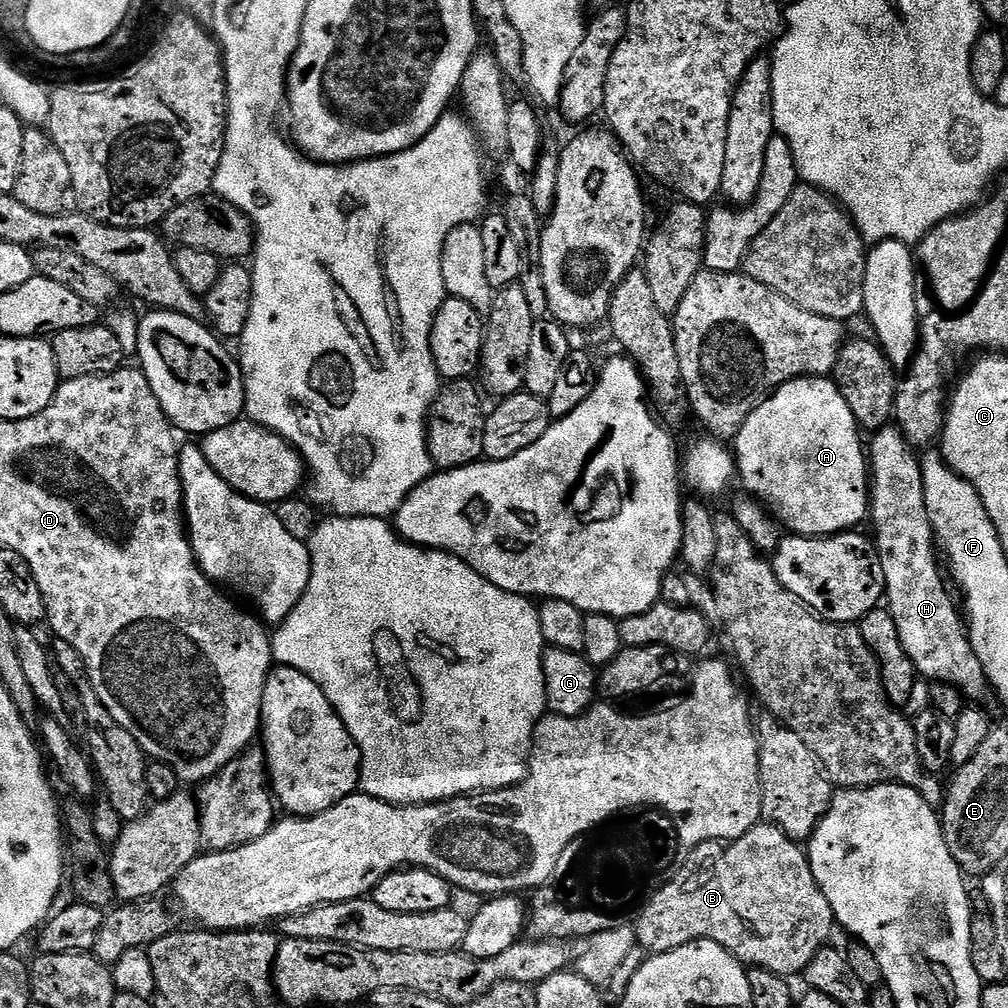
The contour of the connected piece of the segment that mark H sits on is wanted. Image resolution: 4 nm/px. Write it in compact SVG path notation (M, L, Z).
M899 427L879 428L871 440L872 445L869 443L866 448L866 463L870 469L870 525L872 524L873 530L876 531L874 543L884 571L886 607L894 618L894 624L898 626L902 646L910 654L917 673L923 679L925 676L925 681L949 684L957 688L969 701L983 701L980 699L990 692L988 679L982 670L982 662L978 662L978 654L974 654L965 617L957 601L956 604L952 601L952 596L940 577L940 564L936 561L938 545L932 535L932 523L926 514L921 457Z

